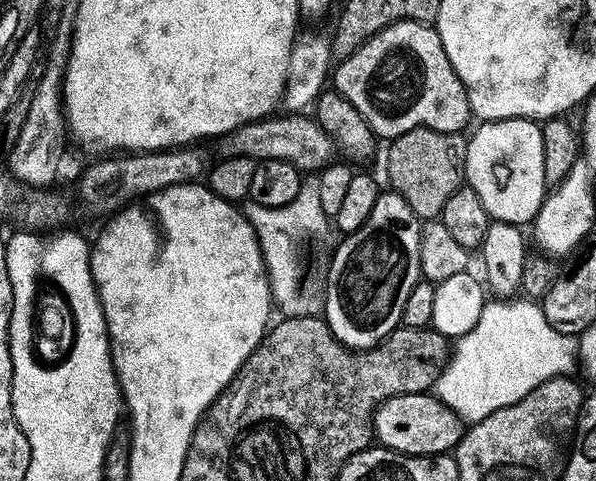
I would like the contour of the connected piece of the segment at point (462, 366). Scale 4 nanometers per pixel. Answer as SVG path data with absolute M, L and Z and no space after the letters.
M514 300L487 301L477 324L453 343L452 353L438 376L437 397L442 399L449 410L455 410L463 423L483 422L488 416L492 416L492 412L524 400L528 392L532 392L548 379L569 375L570 369L576 366L579 343L575 335L556 332L556 328L548 324L537 301L522 300L519 306L516 303Z

